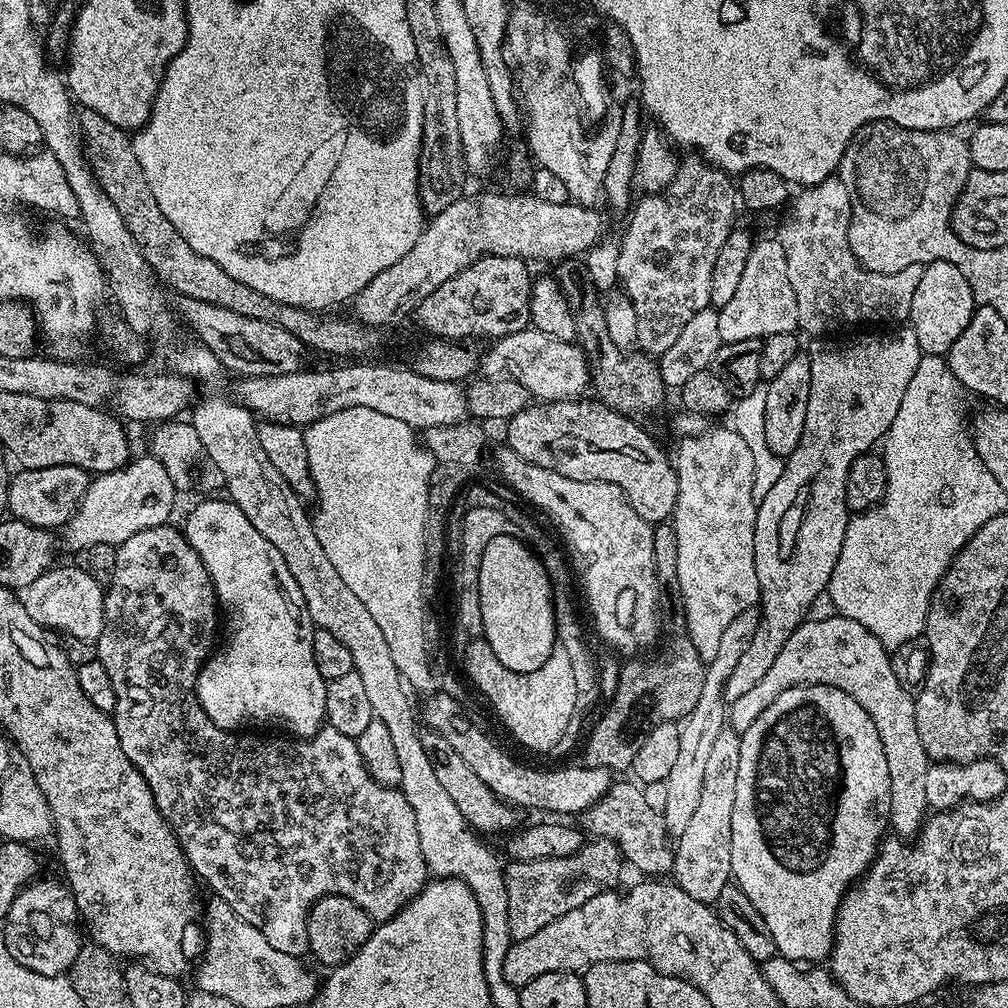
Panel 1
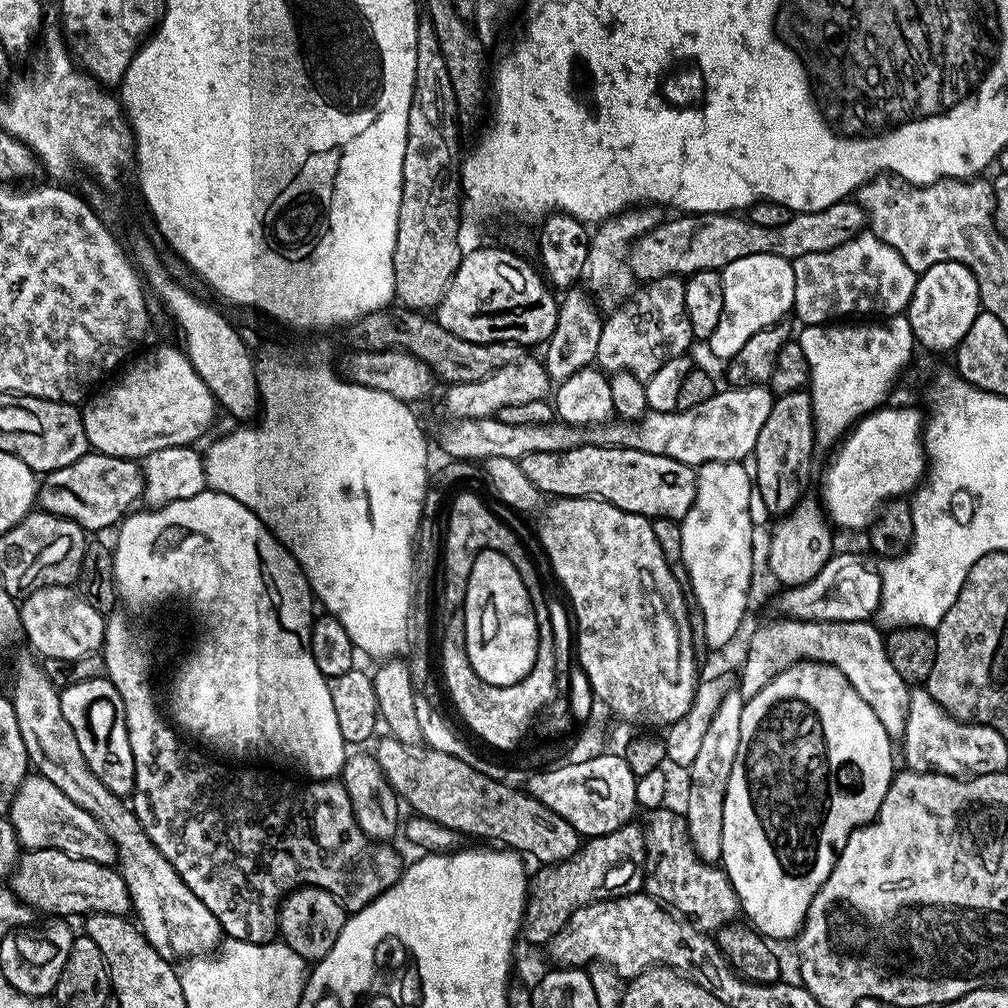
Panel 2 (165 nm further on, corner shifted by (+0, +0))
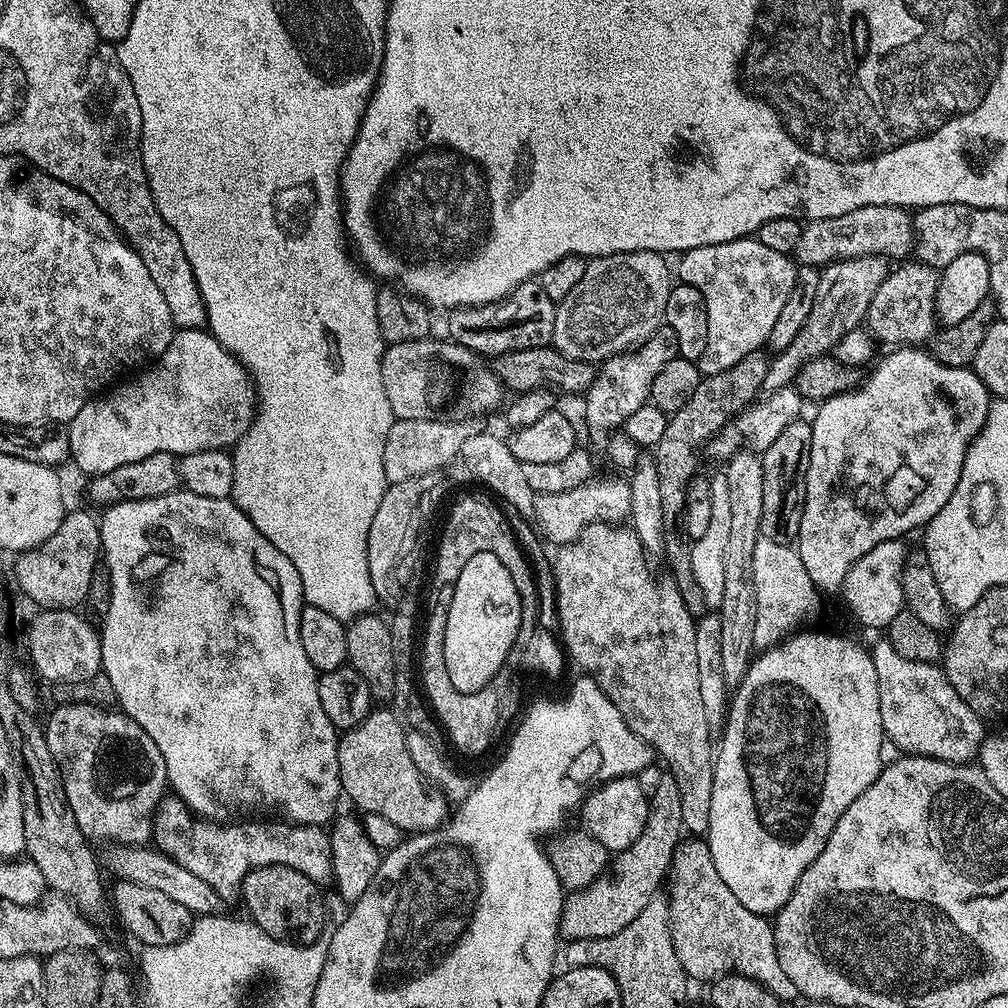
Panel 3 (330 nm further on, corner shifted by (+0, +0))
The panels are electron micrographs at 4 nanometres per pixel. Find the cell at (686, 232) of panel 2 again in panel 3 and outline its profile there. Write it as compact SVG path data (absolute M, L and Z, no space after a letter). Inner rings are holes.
M862 206L862 210L838 214L838 218L807 221L802 230L802 239L795 250L794 260L797 265L827 266L839 260L882 256L889 261L900 262L913 255L915 243L916 225L913 213L909 209L894 206Z

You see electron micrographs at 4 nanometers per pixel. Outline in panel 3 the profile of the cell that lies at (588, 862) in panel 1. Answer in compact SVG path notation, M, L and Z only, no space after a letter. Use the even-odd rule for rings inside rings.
M665 774L658 790L650 797L648 821L634 846L615 853L610 867L590 886L573 891L564 902L564 919L560 921L560 935L565 941L606 938L626 930L651 900L657 899L672 867L672 855L684 832L682 818L682 790L671 774Z

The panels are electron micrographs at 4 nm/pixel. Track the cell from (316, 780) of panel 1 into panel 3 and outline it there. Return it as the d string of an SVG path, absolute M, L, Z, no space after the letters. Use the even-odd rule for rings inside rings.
M174 794L165 795L156 807L156 817L152 822L152 834L154 844L159 851L166 853L178 866L186 866L190 874L195 874L218 894L221 901L228 902L241 895L244 879L250 875L255 868L281 864L290 866L306 878L317 882L332 880L332 837L319 824L294 824L291 822L279 822L280 824L263 824L260 820L252 820L249 824L244 822L224 822L197 818L191 810Z

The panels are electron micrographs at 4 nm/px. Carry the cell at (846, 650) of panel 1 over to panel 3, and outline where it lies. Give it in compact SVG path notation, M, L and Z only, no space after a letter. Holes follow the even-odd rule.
M761 534L758 542L754 542L752 573L756 603L754 646L757 650L781 644L801 626L807 625L804 623L811 616L819 614L821 589L810 578L810 574L806 574L800 553L792 544L774 542L774 538L766 538Z

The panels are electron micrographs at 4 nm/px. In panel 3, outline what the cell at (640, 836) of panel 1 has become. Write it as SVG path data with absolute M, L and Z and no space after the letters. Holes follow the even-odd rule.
M684 838L672 855L670 879L666 884L666 903L670 914L674 950L684 972L693 981L711 982L722 976L749 976L766 986L780 1001L797 999L794 982L778 966L778 950L772 924L756 912L746 910L734 898L730 886L714 870L714 858L704 838Z

